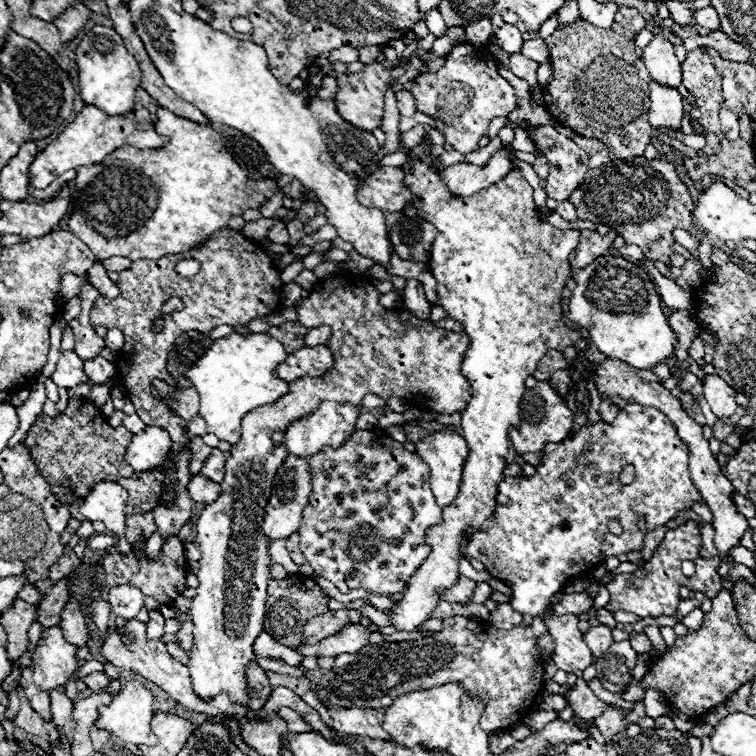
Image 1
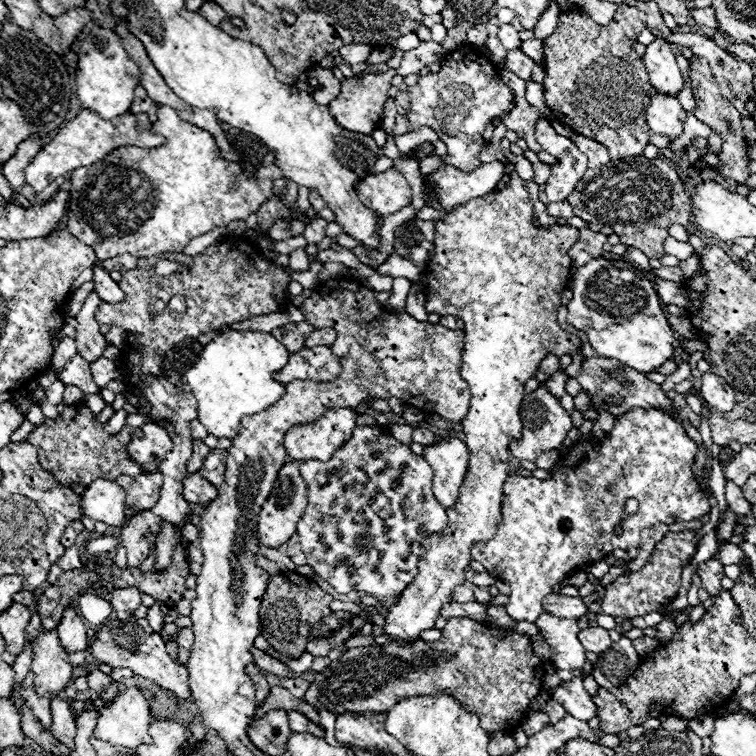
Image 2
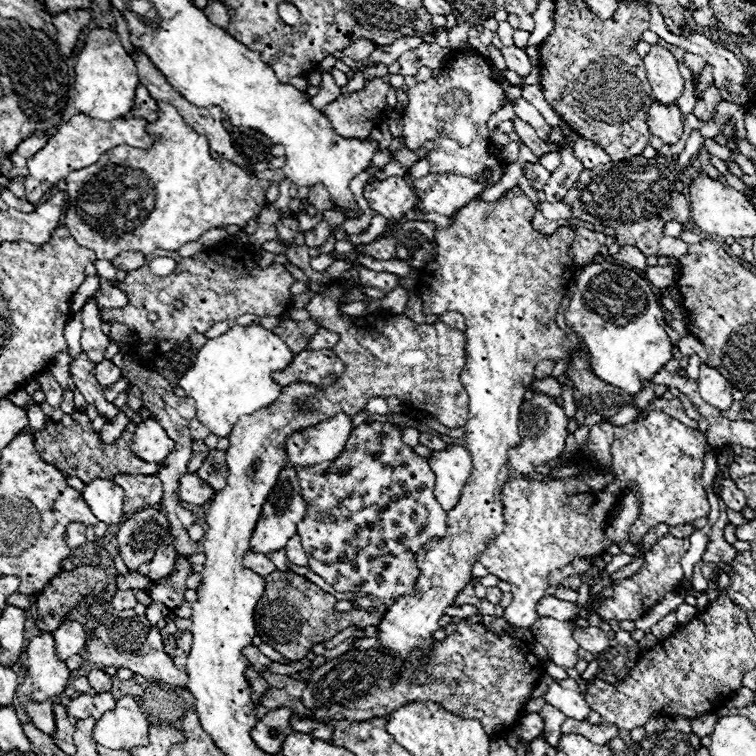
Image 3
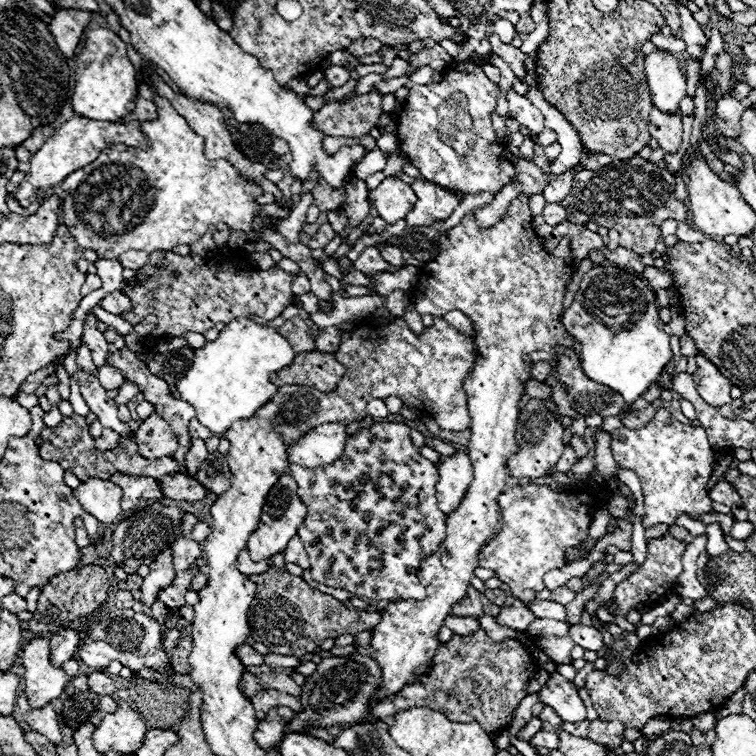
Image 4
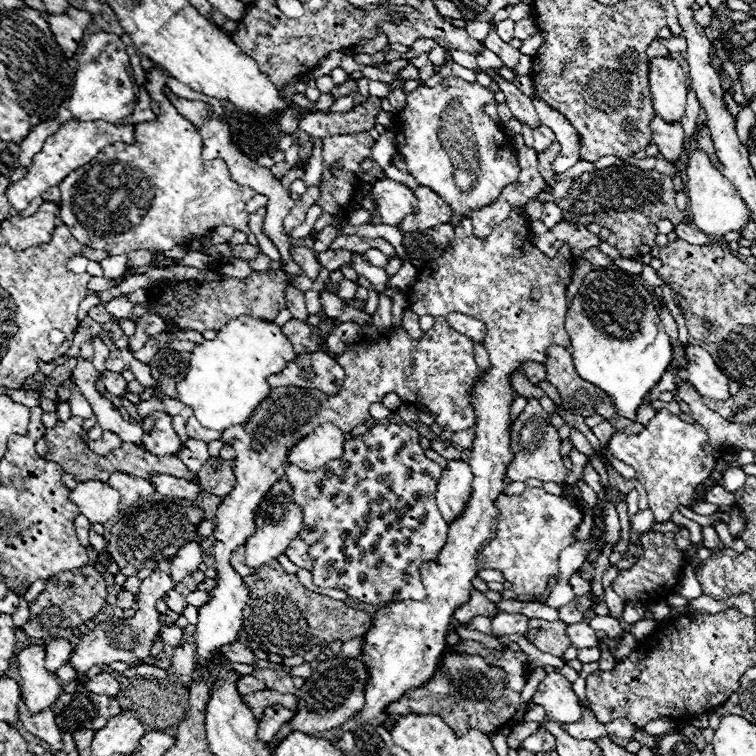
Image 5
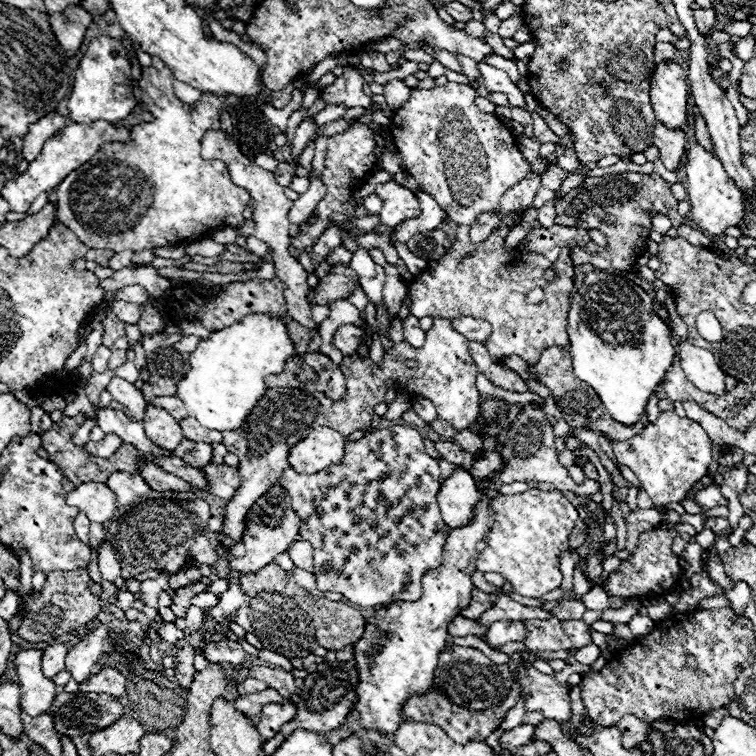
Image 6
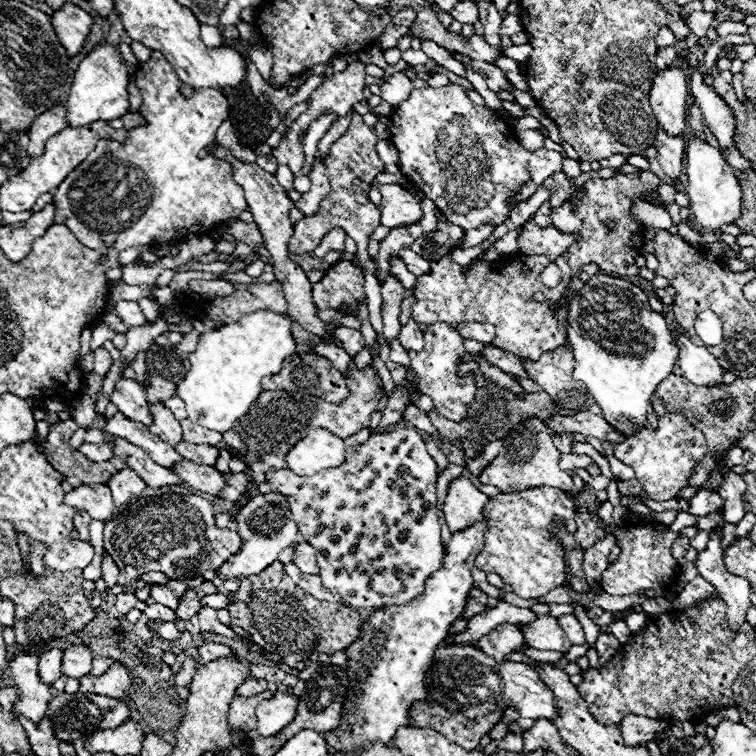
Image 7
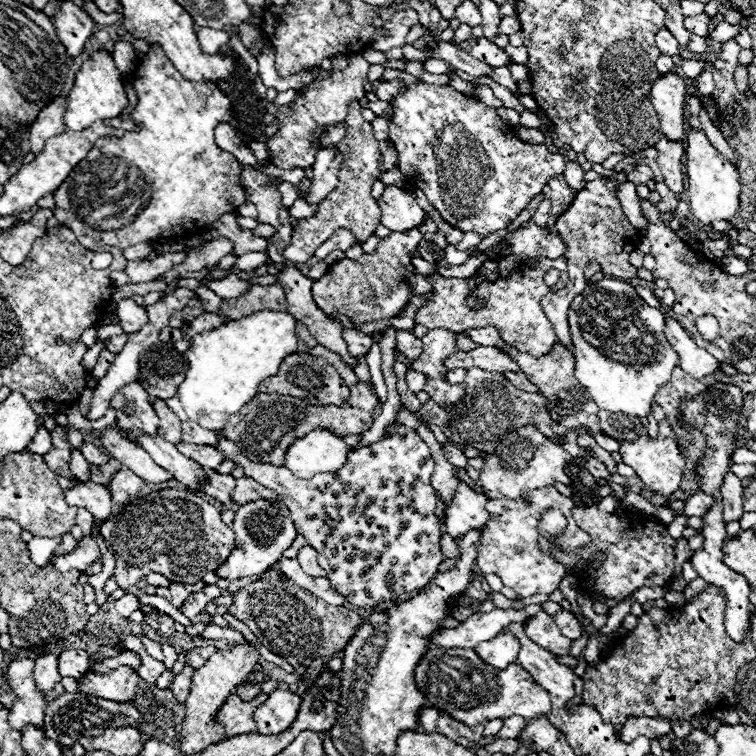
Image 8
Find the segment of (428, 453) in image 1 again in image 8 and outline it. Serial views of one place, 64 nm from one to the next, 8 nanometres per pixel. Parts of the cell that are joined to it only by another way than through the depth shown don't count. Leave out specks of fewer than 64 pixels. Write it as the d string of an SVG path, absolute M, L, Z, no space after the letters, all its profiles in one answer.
M460 480L456 494L446 506L446 532L454 538L464 536L470 528L484 528L488 522L488 512L484 504L488 498L476 490L472 490L464 480Z

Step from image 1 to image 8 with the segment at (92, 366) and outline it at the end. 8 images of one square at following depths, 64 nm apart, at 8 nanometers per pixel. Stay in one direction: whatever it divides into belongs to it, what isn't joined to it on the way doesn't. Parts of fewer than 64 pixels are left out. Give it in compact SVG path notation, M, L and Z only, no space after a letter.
M138 382L122 386L112 396L110 406L118 410L116 414L118 426L130 430L144 430L146 434L156 434L158 428L156 412L148 400L148 392Z

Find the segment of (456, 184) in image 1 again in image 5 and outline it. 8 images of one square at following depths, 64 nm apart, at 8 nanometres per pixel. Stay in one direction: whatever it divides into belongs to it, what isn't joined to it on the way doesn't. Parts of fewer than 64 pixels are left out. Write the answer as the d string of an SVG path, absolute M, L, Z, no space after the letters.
M418 184L418 188L414 188L414 194L418 198L418 212L408 214L408 218L404 218L402 222L404 232L426 230L430 226L438 226L450 220L452 216L450 204L446 204L442 196L438 196L434 190Z

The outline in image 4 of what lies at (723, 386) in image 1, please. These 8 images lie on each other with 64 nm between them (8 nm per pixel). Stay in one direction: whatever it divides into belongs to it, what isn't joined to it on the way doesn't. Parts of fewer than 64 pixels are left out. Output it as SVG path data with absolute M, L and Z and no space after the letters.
M704 354L696 356L698 360L698 372L694 376L698 394L704 398L704 402L708 402L714 408L720 408L728 402L732 402L730 396L730 388L732 384L728 382L728 378L724 378L720 374L720 370L716 366L712 366L712 362L708 362L708 358Z

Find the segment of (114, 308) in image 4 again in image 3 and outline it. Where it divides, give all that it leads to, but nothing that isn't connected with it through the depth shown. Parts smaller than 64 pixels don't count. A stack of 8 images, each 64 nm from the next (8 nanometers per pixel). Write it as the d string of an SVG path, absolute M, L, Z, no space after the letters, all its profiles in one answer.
M100 278L100 288L96 290L96 300L100 304L100 308L122 308L126 306L128 298L124 296L124 292L118 286L112 286L106 278Z

